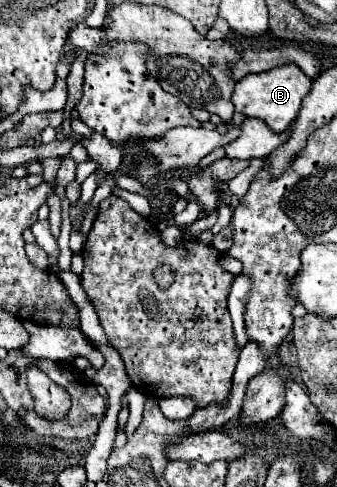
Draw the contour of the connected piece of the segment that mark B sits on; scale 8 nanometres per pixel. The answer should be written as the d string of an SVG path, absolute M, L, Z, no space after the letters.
M281 65L281 67L275 67L265 73L245 75L241 81L235 83L231 101L233 101L237 113L243 113L245 117L261 119L275 133L283 133L291 125L291 121L297 117L301 101L311 91L311 85L313 85L313 81L299 67Z

